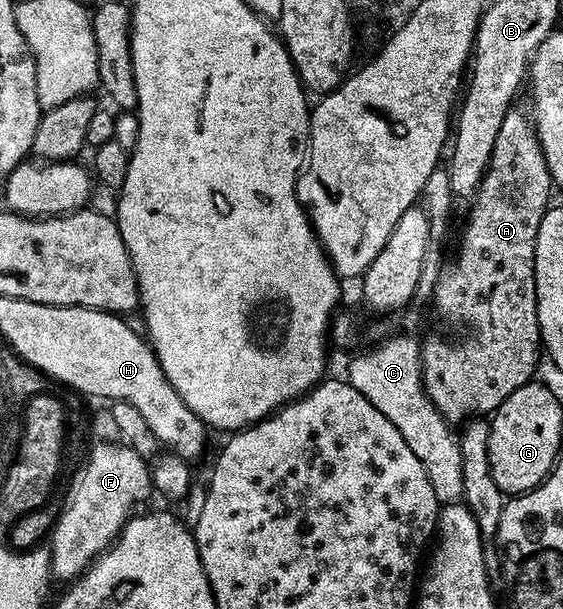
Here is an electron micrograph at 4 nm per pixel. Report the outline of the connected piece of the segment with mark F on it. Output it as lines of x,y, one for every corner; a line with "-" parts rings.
98,442
89,451
88,457
73,472
74,479
70,482
70,491
66,494
66,506
61,507
58,523
48,538
50,552
50,573
62,584
69,584
83,574
91,562
104,550
110,548
110,543
122,533
126,523
135,513
134,505
145,500
152,494
151,467
147,459
142,458
127,444
118,442

